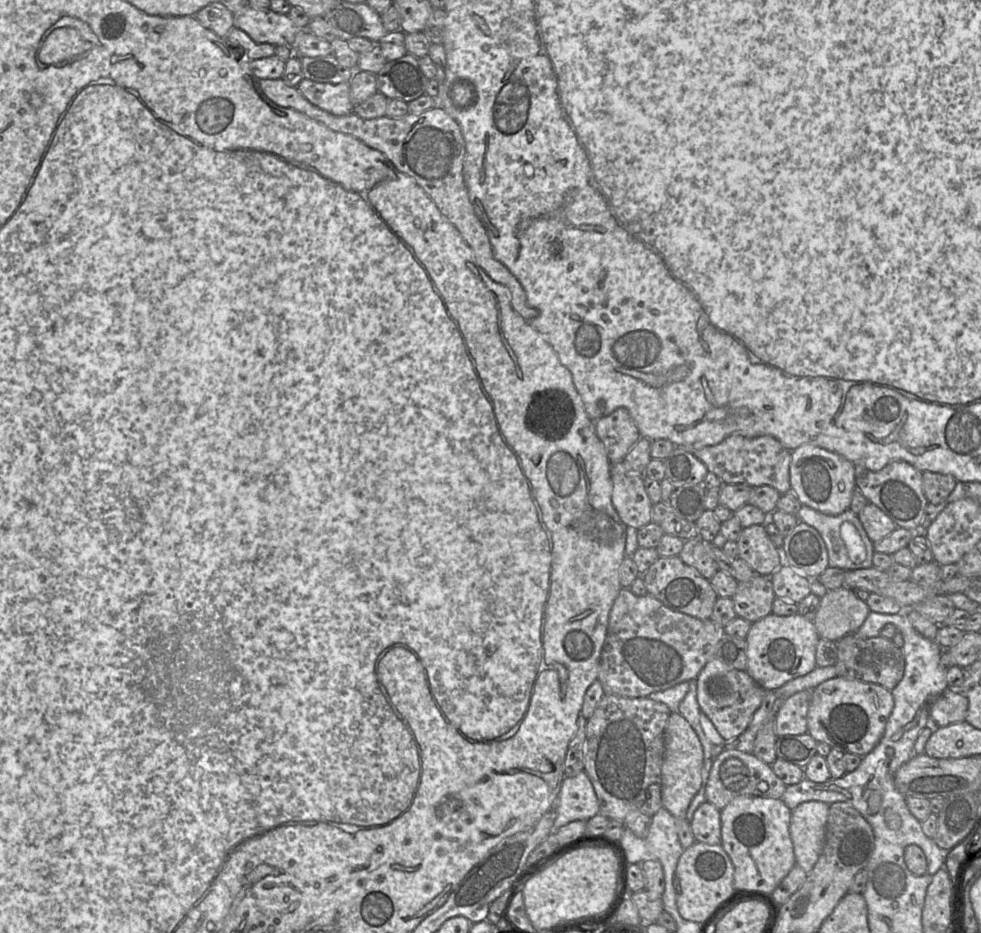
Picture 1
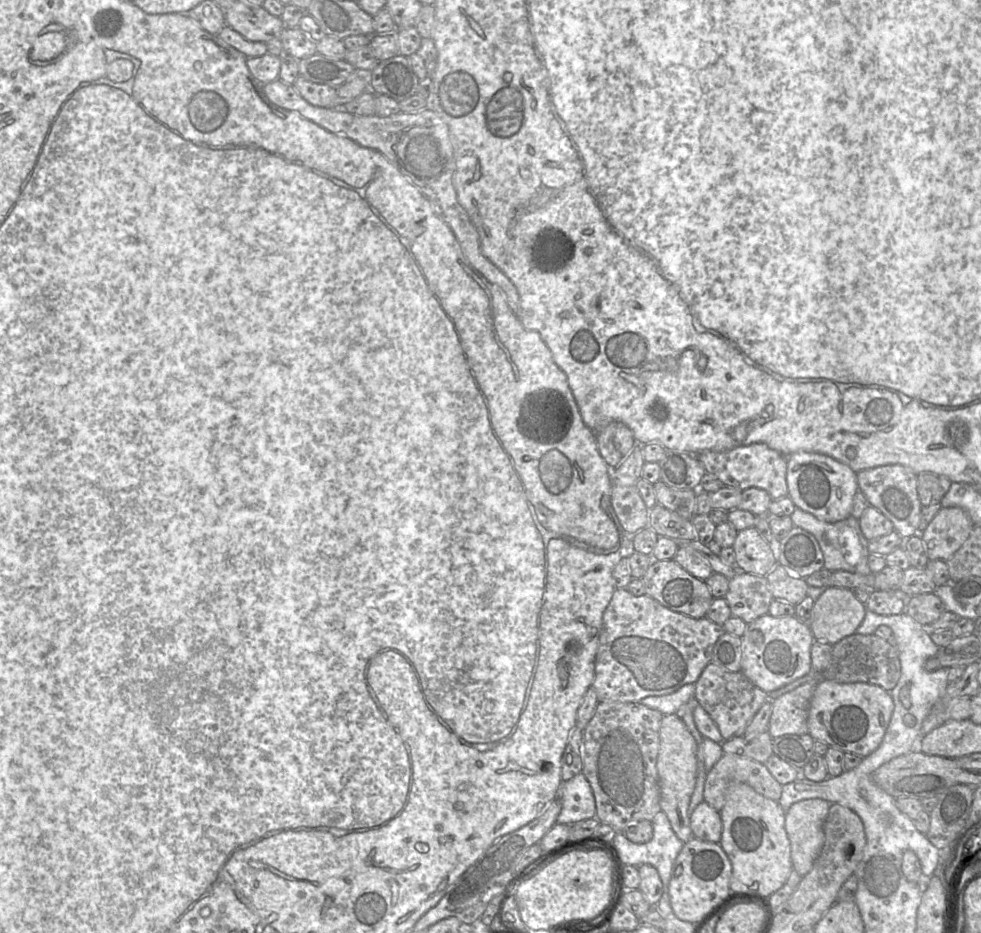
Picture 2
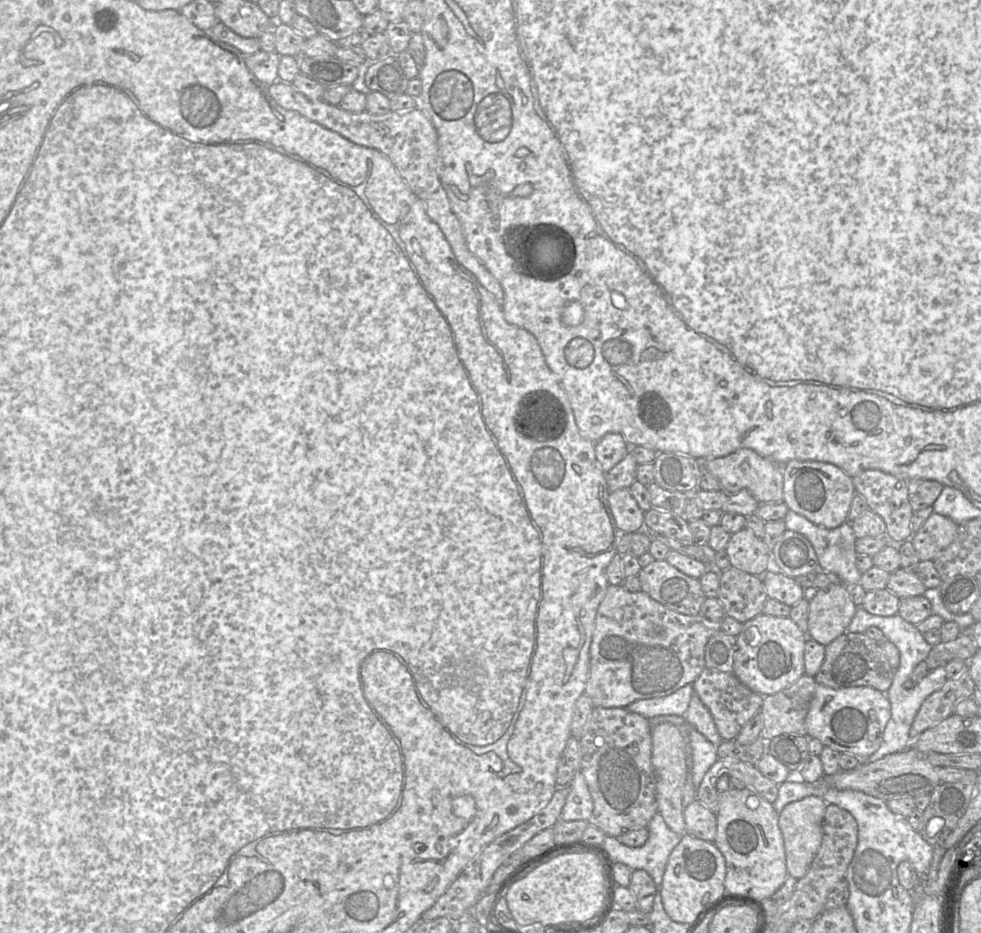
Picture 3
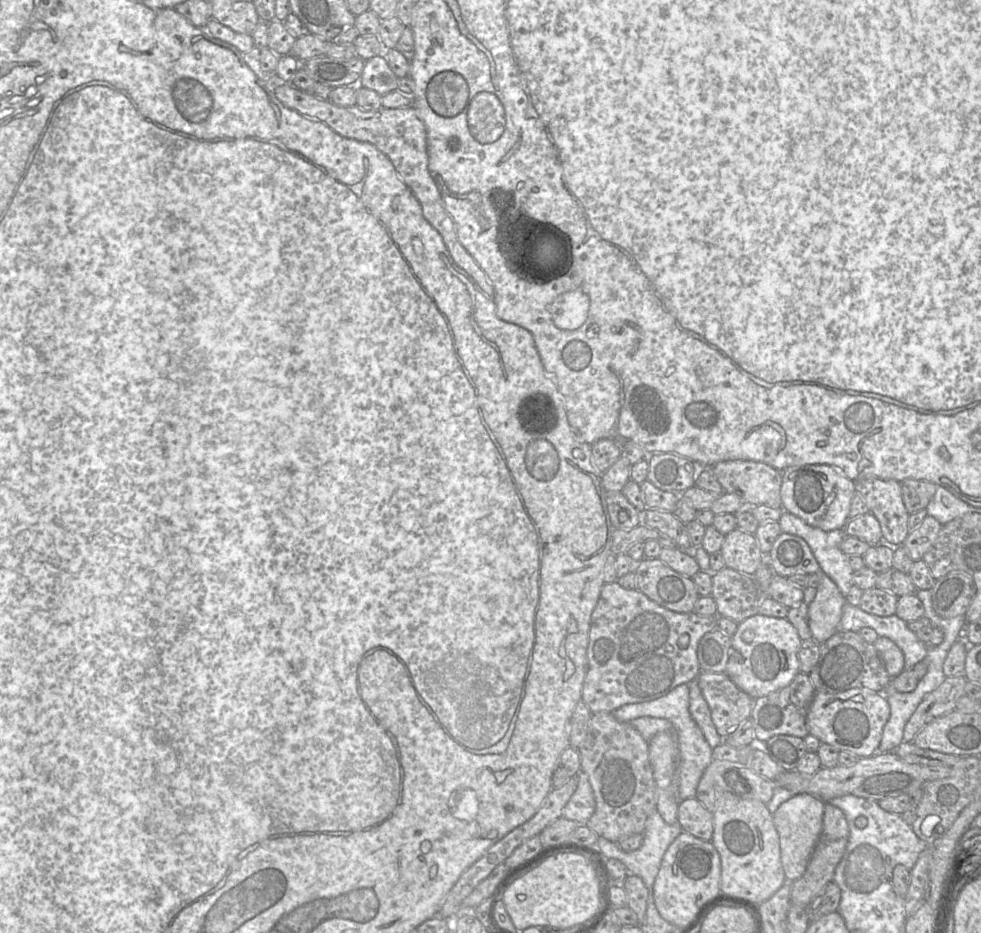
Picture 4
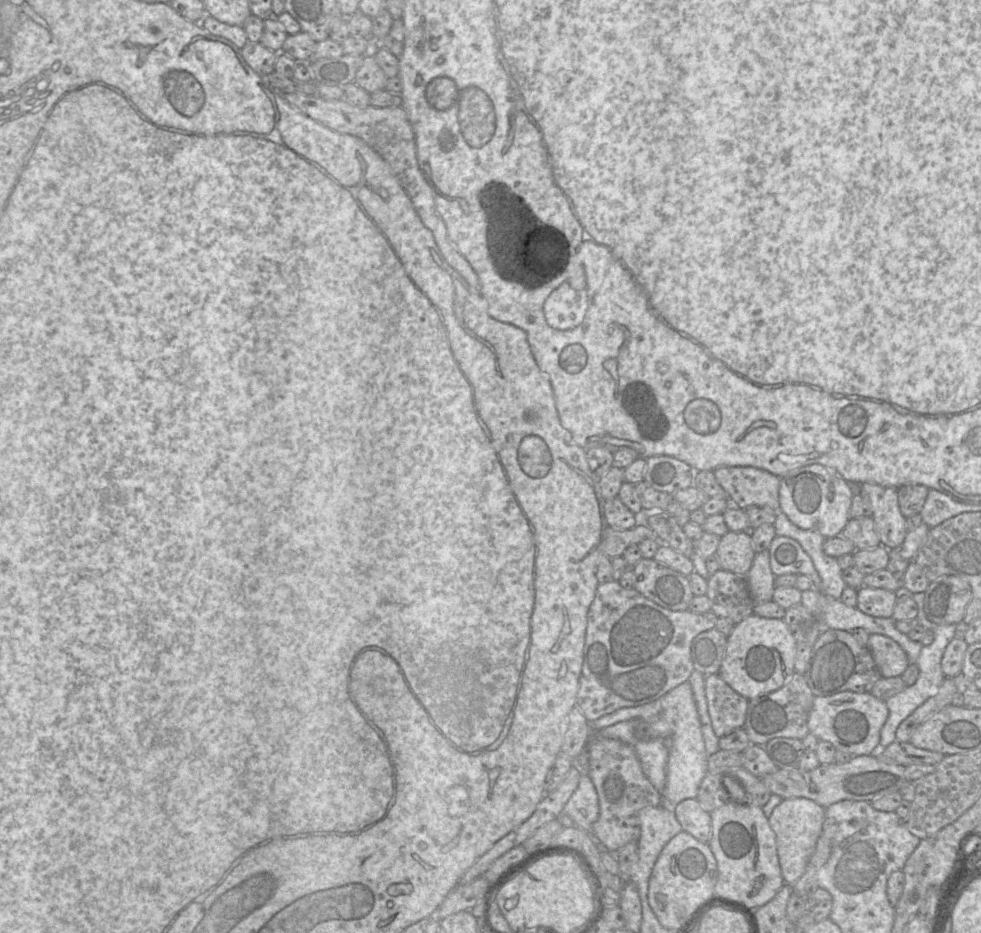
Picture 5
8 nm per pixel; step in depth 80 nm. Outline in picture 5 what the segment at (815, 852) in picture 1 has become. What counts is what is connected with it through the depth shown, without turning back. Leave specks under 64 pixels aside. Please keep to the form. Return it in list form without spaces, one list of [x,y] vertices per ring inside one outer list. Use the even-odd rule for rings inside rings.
[[[807,798],[783,799],[769,817],[769,825],[776,835],[778,861],[784,884],[793,886],[805,872],[822,833],[826,809]]]

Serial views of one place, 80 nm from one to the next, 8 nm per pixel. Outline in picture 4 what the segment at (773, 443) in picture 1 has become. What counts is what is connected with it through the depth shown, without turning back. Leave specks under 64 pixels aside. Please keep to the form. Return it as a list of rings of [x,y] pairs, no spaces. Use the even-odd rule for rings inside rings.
[[[726,460],[726,461],[720,461],[711,467],[700,467],[700,468],[712,468],[714,475],[716,476],[717,480],[720,482],[720,484],[723,487],[723,492],[734,493],[740,496],[741,499],[743,500],[744,508],[752,508],[754,506],[761,505],[761,504],[767,505],[772,508],[782,507],[782,499],[781,499],[782,472],[767,463],[760,462],[760,461],[753,461],[753,460]]]

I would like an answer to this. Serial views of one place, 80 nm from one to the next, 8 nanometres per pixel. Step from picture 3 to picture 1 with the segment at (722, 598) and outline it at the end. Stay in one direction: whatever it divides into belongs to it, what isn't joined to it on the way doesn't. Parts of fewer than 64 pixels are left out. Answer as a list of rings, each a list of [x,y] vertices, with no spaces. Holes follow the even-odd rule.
[[[755,575],[745,582],[739,582],[732,597],[736,615],[750,623],[772,613],[776,598],[770,577]]]

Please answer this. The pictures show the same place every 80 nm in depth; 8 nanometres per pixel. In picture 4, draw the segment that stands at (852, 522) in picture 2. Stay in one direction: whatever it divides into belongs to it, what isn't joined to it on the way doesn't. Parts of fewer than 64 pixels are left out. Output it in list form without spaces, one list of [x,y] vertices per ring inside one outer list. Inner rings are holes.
[[[783,510],[779,519],[781,531],[803,538],[809,545],[820,569],[846,597],[853,586],[853,569],[849,555],[844,554],[840,544],[845,538],[845,529],[824,531],[807,524],[798,516]]]

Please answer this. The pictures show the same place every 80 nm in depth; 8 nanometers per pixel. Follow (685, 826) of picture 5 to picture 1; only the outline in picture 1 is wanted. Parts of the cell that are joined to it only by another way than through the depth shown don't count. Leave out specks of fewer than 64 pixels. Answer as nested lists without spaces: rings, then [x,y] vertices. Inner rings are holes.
[[[703,802],[690,821],[690,827],[696,842],[709,845],[721,844],[721,819],[720,812],[710,802]]]

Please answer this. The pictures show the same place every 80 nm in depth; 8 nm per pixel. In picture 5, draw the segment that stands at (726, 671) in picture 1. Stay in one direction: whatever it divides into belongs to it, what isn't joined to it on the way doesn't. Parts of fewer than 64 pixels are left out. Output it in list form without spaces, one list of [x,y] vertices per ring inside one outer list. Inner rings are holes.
[[[719,674],[705,676],[705,695],[718,738],[744,727],[749,700],[733,690]]]

